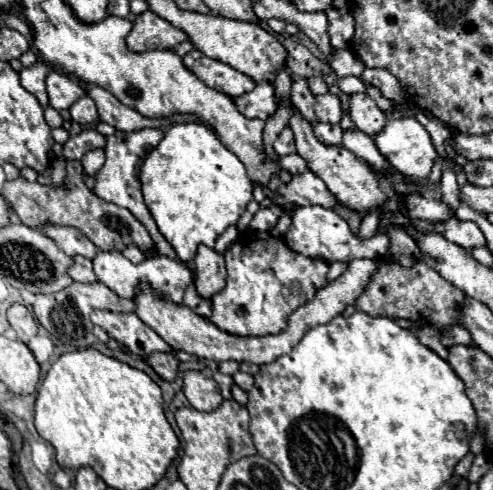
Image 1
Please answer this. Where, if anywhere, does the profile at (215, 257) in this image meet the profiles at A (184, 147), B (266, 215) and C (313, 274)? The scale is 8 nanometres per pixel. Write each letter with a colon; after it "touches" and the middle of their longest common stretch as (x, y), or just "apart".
A: touches (198, 247)
B: apart
C: touches (225, 276)

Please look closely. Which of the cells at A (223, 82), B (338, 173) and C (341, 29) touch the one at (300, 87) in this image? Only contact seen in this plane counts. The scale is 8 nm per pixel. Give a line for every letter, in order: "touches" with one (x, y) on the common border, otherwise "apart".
A: apart
B: touches (301, 114)
C: apart

